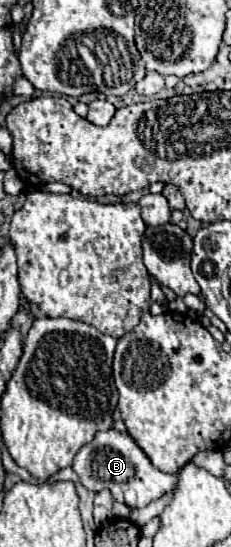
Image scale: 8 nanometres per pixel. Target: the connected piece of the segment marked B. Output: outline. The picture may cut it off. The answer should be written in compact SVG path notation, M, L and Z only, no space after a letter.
M108 429L108 431L96 433L92 443L84 445L76 453L72 469L76 471L80 483L88 491L98 493L100 489L108 489L112 493L114 501L124 503L130 509L144 507L150 501L160 499L176 483L176 473L174 475L166 475L166 473L158 471L152 465L152 461L148 459L148 455L136 445L134 437L130 433L120 433L116 429Z

